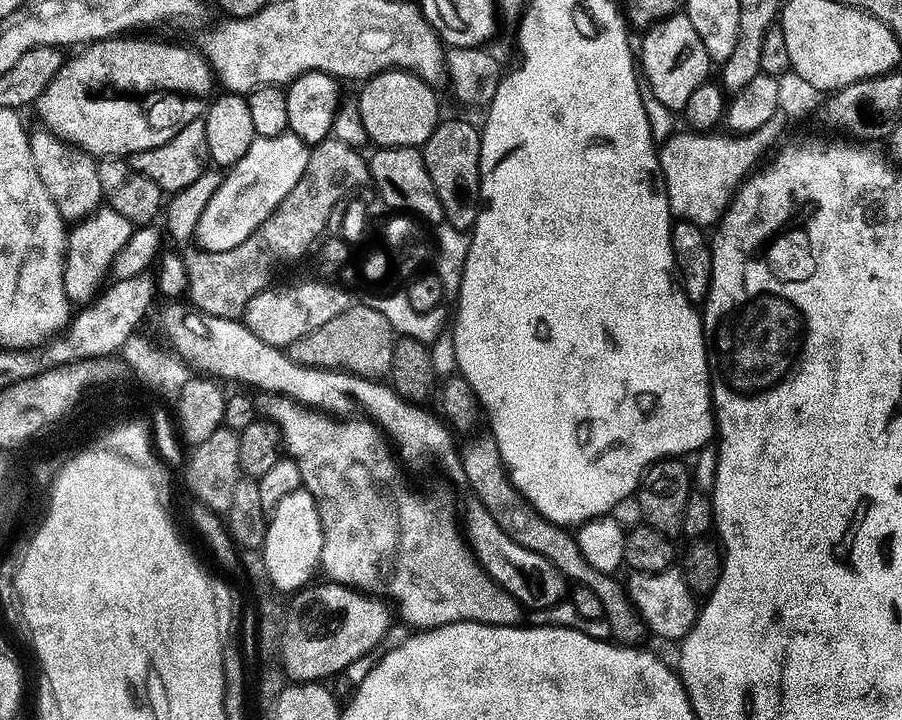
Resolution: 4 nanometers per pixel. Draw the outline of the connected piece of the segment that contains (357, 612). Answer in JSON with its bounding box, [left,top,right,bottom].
[284,582,394,684]

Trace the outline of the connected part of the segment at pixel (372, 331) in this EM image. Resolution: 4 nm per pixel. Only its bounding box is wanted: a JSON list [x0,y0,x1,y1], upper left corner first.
[286,306,398,382]

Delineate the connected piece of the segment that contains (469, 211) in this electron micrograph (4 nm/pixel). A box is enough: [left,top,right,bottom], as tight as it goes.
[422,120,482,234]

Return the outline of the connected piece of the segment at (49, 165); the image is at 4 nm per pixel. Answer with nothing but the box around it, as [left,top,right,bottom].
[30,130,103,220]

